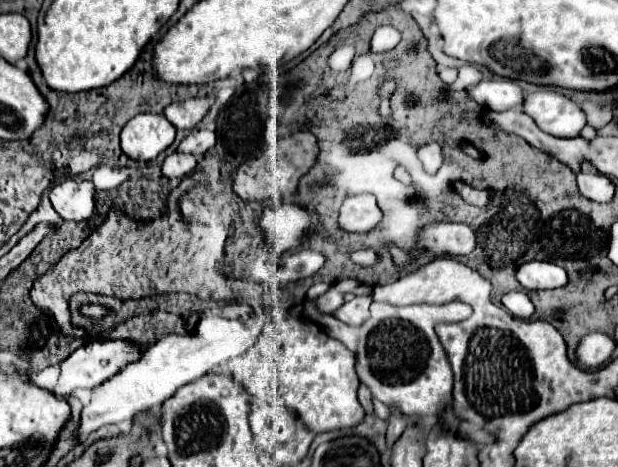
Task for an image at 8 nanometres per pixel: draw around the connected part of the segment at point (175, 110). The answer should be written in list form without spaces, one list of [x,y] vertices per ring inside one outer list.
[[[188,98],[184,102],[172,102],[170,106],[166,106],[164,116],[172,122],[174,128],[190,130],[208,114],[208,110],[208,98]]]

